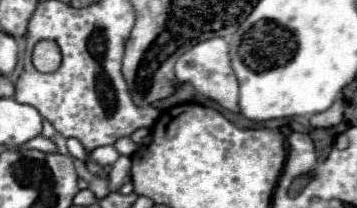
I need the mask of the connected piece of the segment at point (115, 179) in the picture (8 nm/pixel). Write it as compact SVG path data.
M120 155L120 159L112 165L112 171L108 177L112 191L118 191L124 183L130 181L130 165L132 165L132 159L128 155Z

